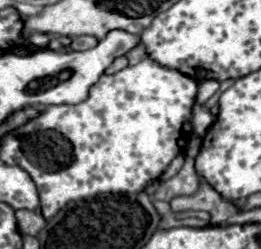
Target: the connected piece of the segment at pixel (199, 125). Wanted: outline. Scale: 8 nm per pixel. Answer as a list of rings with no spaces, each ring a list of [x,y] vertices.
[[[194,104],[194,108],[192,108],[192,128],[194,128],[194,132],[198,136],[204,136],[212,122],[214,122],[214,114],[206,106]]]

